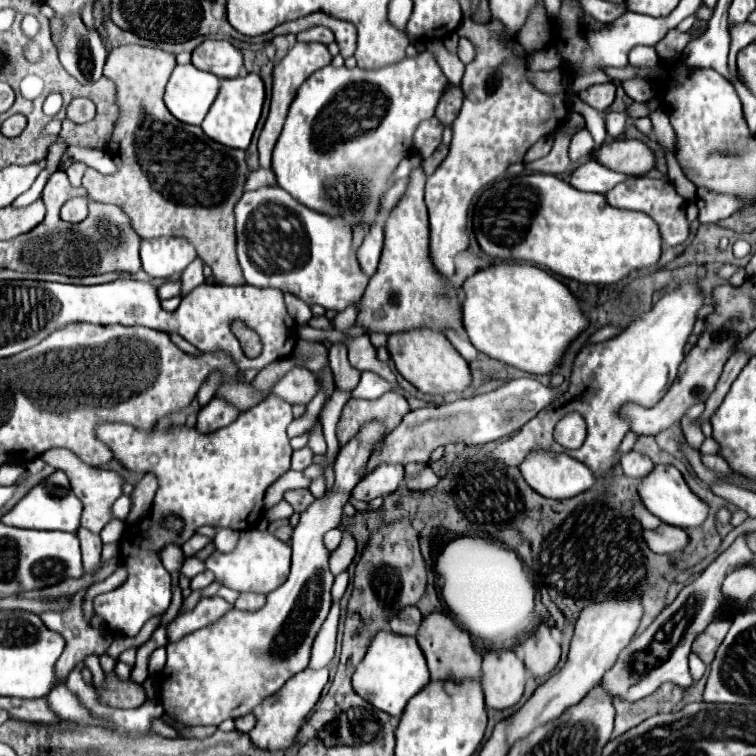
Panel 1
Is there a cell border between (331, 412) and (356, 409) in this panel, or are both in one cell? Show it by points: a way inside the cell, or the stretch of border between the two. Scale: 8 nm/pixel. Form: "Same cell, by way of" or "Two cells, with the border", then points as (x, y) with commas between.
Two cells, with the border (339, 447), (336, 426), (338, 426), (346, 402), (351, 400), (351, 398)

